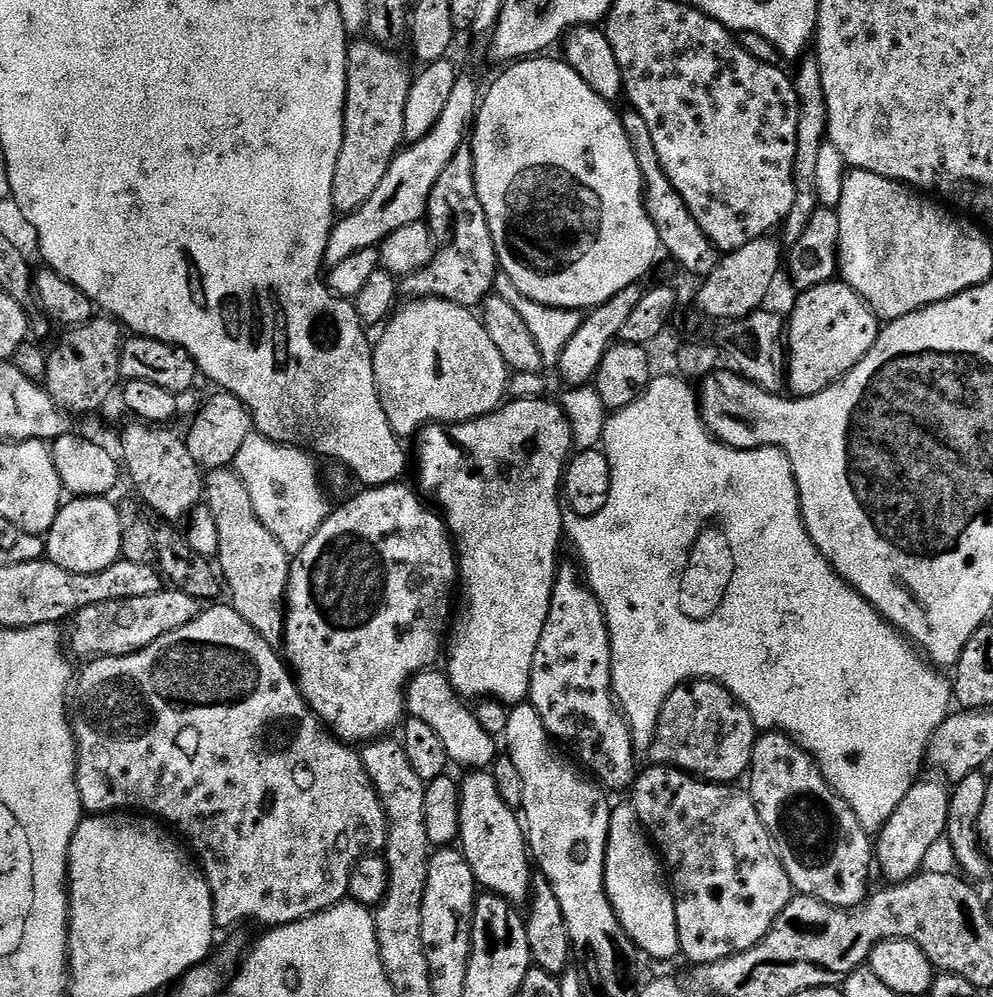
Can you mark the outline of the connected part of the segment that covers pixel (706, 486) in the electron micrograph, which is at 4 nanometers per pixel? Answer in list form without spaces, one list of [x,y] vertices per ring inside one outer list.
[[[657,375],[648,383],[648,389],[634,402],[630,402],[630,406],[613,411],[607,417],[607,424],[604,430],[602,441],[602,451],[604,457],[610,462],[610,498],[606,498],[606,506],[602,506],[602,510],[598,510],[598,514],[587,518],[572,518],[566,524],[567,539],[572,539],[572,544],[576,547],[576,552],[580,555],[578,559],[579,567],[582,569],[582,575],[589,588],[598,598],[598,602],[602,606],[602,610],[606,614],[606,622],[610,630],[610,642],[612,643],[612,695],[615,696],[617,705],[621,712],[624,713],[628,728],[632,732],[632,741],[636,747],[637,753],[644,754],[651,749],[652,737],[656,731],[656,723],[660,717],[662,706],[666,702],[666,698],[670,698],[670,694],[678,686],[688,683],[690,680],[715,680],[717,684],[721,684],[726,690],[732,692],[735,700],[740,701],[740,705],[745,708],[752,716],[752,721],[756,723],[757,729],[764,732],[782,732],[786,736],[791,736],[792,741],[796,743],[802,750],[806,750],[811,754],[812,759],[820,768],[820,773],[826,778],[826,782],[833,788],[840,797],[848,803],[850,810],[854,810],[854,814],[858,818],[858,822],[862,825],[869,834],[876,834],[883,827],[884,823],[890,818],[897,809],[898,804],[906,797],[908,791],[918,780],[921,775],[920,763],[923,765],[926,760],[928,751],[928,742],[931,740],[934,730],[938,730],[938,726],[942,726],[942,722],[950,715],[950,707],[954,697],[952,694],[952,685],[946,679],[943,680],[941,673],[905,637],[901,636],[887,620],[884,620],[878,614],[878,610],[870,602],[866,602],[866,598],[862,598],[862,594],[858,594],[858,590],[854,590],[846,581],[836,572],[836,569],[830,566],[830,562],[818,550],[818,546],[814,546],[814,542],[810,538],[810,534],[804,525],[804,519],[800,513],[800,495],[798,494],[798,486],[794,478],[794,470],[790,466],[790,458],[786,458],[786,454],[780,448],[729,448],[727,444],[721,444],[715,436],[709,432],[708,427],[704,425],[704,419],[700,416],[698,407],[698,396],[694,391],[693,385],[687,379],[681,378],[679,375],[660,376]]]

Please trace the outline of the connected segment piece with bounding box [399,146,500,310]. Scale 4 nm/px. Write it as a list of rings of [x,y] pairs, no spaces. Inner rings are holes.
[[[471,147],[458,149],[454,158],[450,158],[450,166],[446,166],[446,170],[442,170],[442,175],[438,177],[438,182],[434,182],[426,223],[432,232],[436,249],[427,266],[399,281],[400,292],[405,296],[403,299],[408,302],[415,299],[445,300],[463,308],[479,309],[493,295],[500,263],[486,214],[482,210],[482,202],[478,198]]]

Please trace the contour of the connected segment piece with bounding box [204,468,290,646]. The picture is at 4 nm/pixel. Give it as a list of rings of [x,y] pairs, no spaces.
[[[211,469],[204,477],[204,491],[206,507],[218,526],[218,572],[227,591],[232,591],[230,607],[268,644],[283,645],[290,553],[262,526],[250,502],[250,490],[235,470]]]

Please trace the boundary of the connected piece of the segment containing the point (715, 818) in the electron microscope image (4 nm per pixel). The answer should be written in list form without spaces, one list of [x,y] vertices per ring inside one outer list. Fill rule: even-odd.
[[[648,766],[645,772],[643,769],[637,775],[630,789],[630,795],[632,795],[630,796],[630,802],[638,814],[640,824],[648,833],[653,845],[658,849],[659,855],[663,857],[670,869],[670,887],[672,896],[676,900],[676,925],[678,926],[680,956],[683,959],[688,959],[689,965],[692,966],[713,964],[719,960],[737,956],[746,950],[750,950],[758,942],[762,942],[762,938],[766,938],[766,934],[774,926],[778,914],[782,914],[782,910],[786,910],[786,906],[791,902],[794,895],[790,874],[786,874],[786,866],[782,866],[782,858],[778,858],[774,842],[770,838],[766,826],[762,826],[762,818],[758,818],[758,810],[754,806],[752,797],[748,795],[747,791],[740,789],[739,792],[738,789],[739,787],[726,784],[709,784],[671,766]]]

